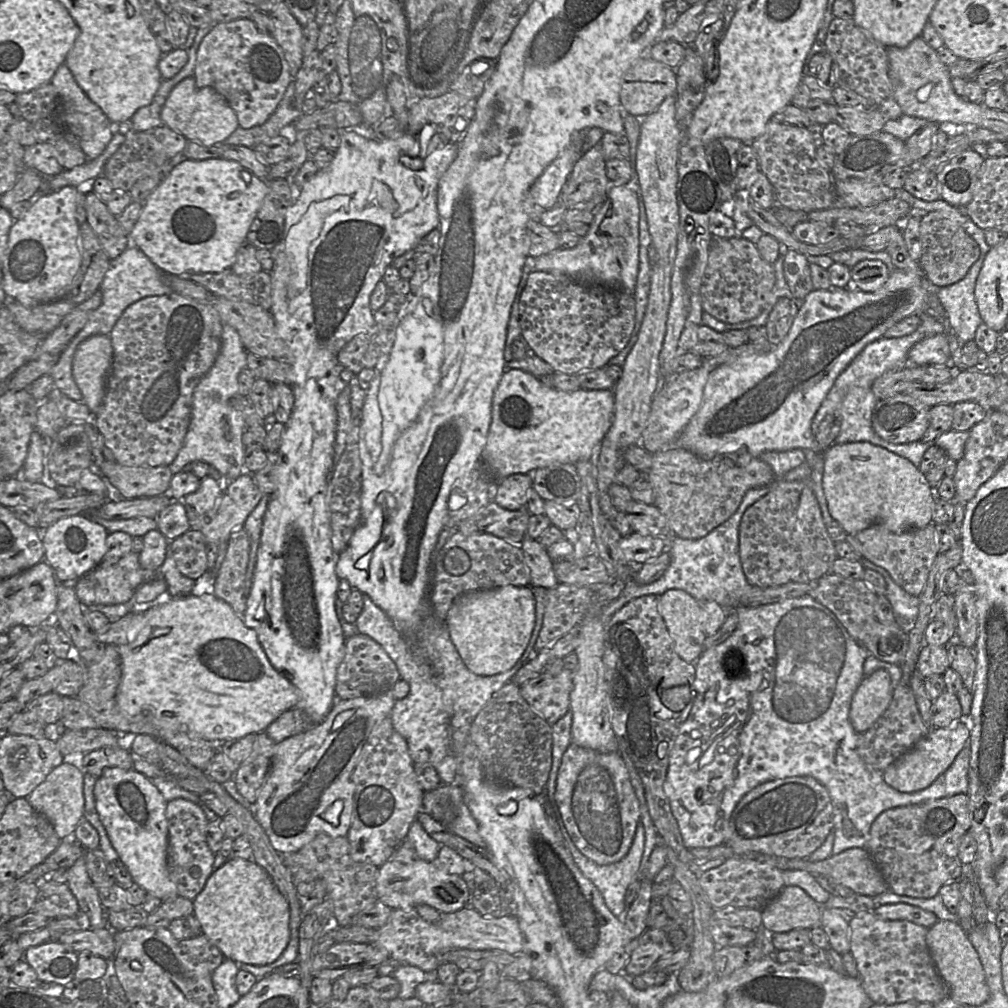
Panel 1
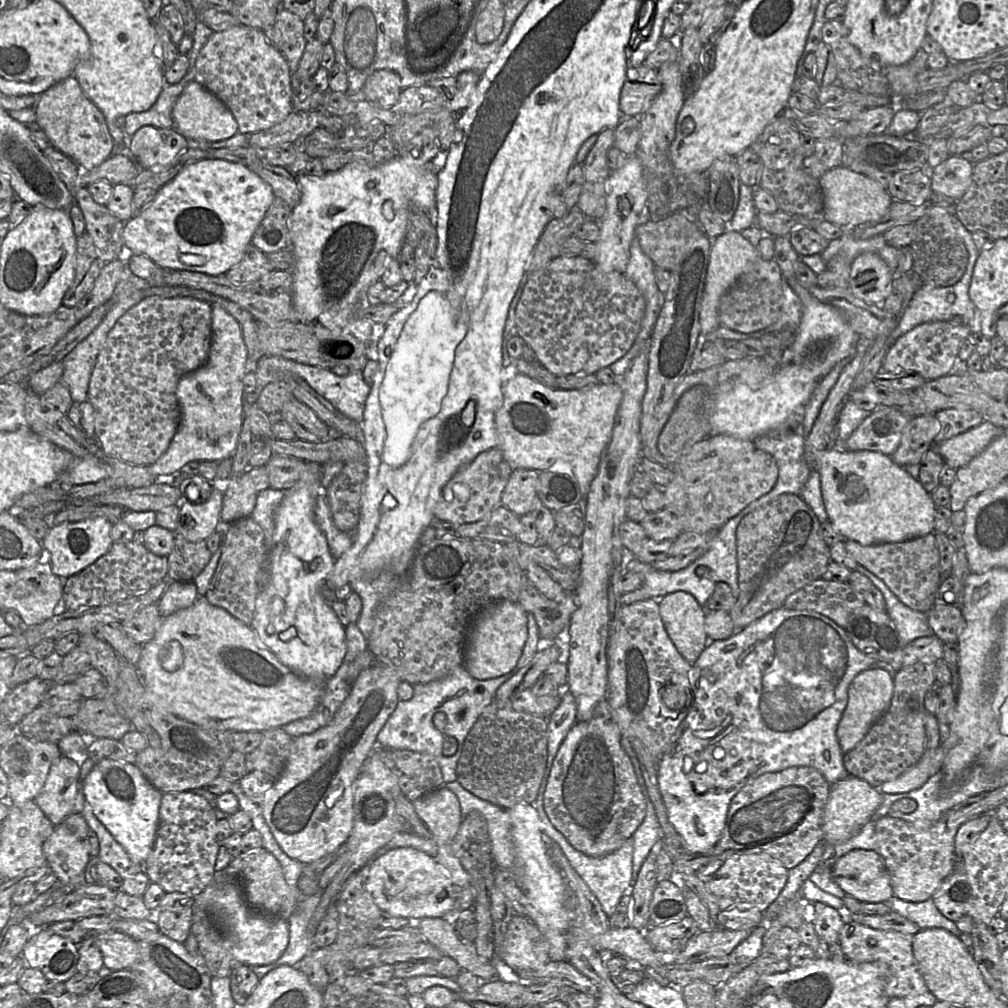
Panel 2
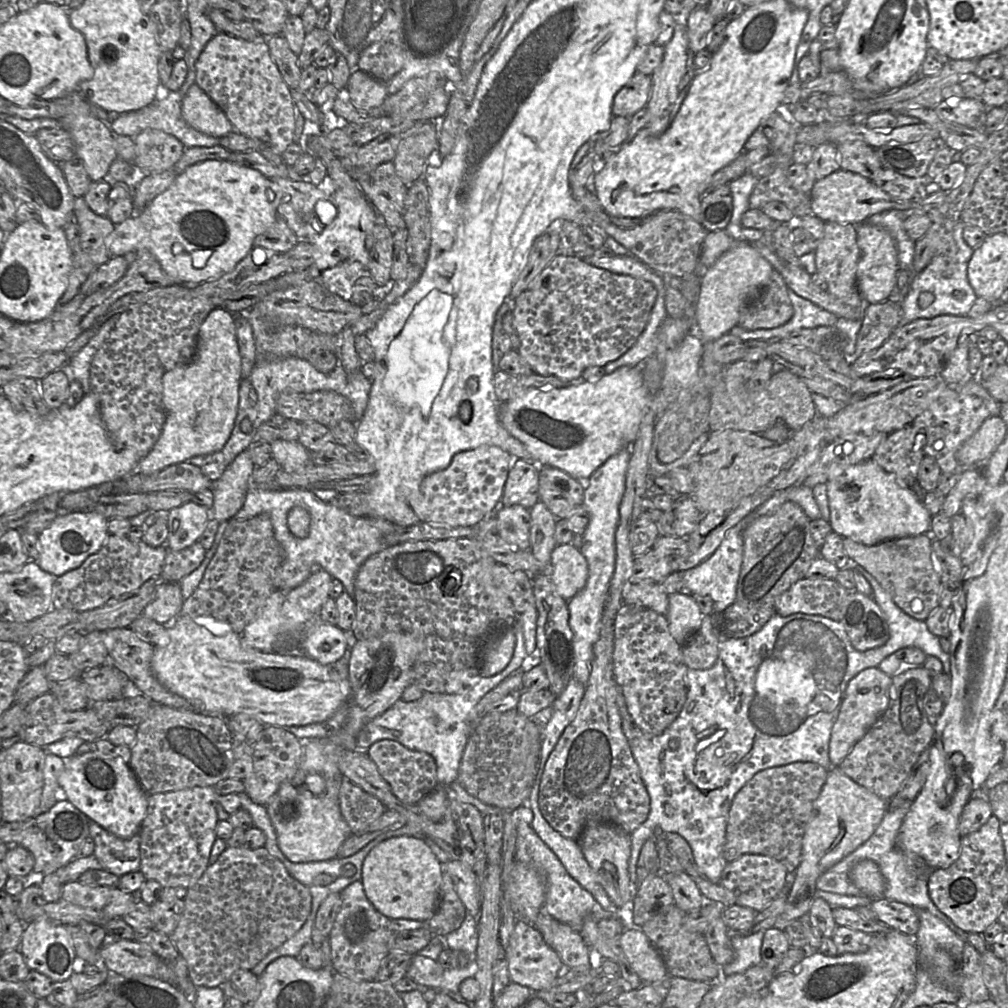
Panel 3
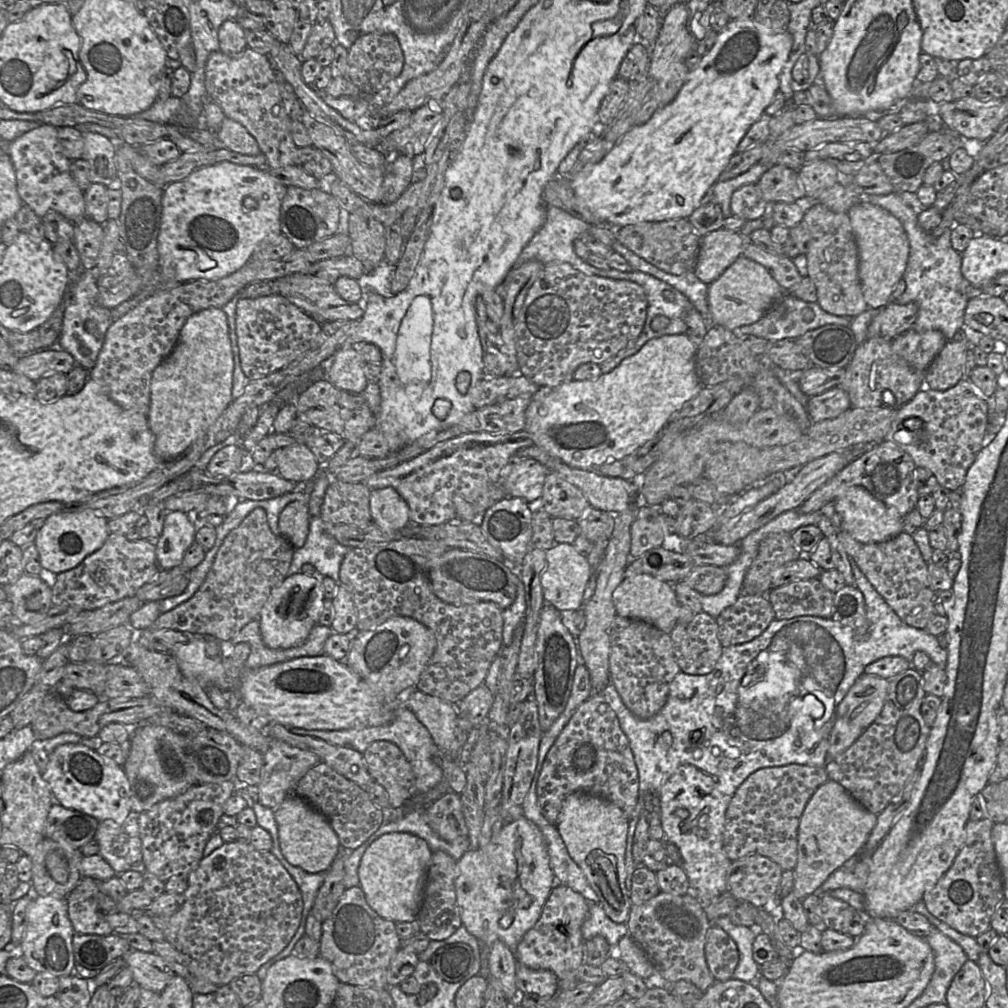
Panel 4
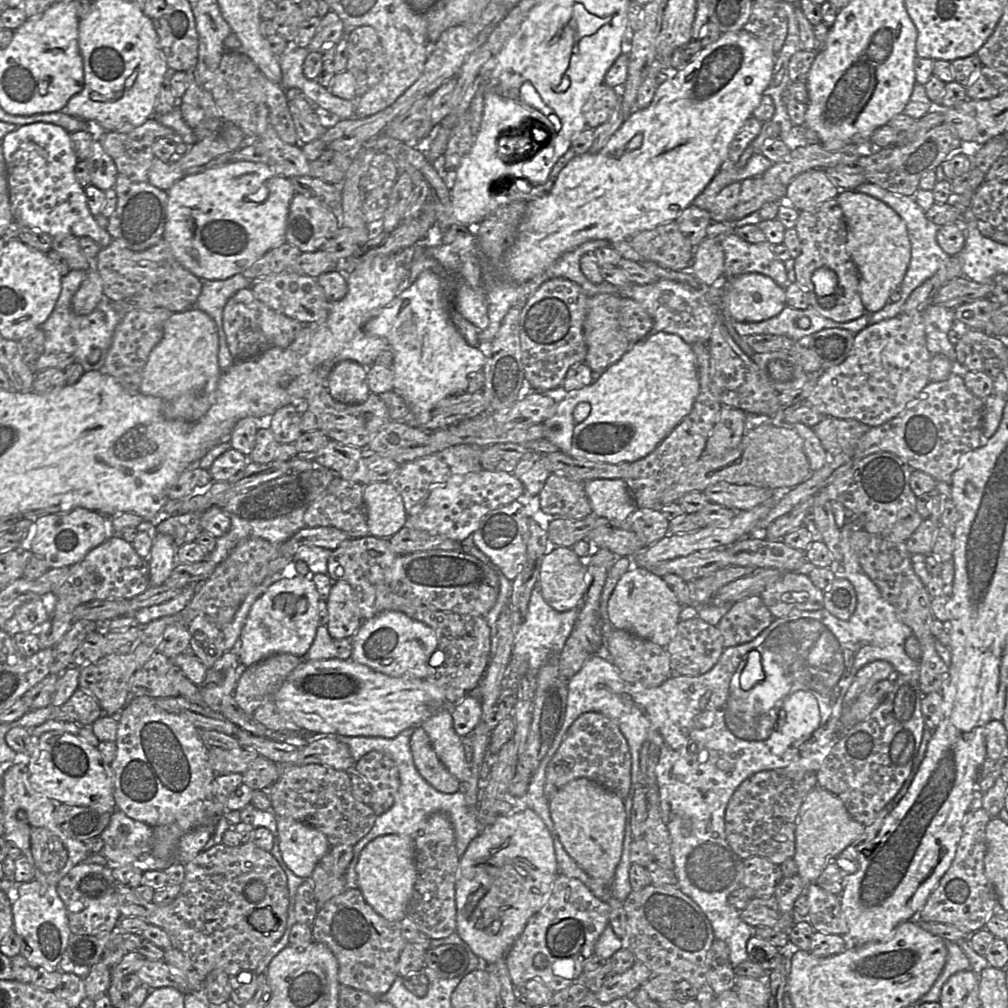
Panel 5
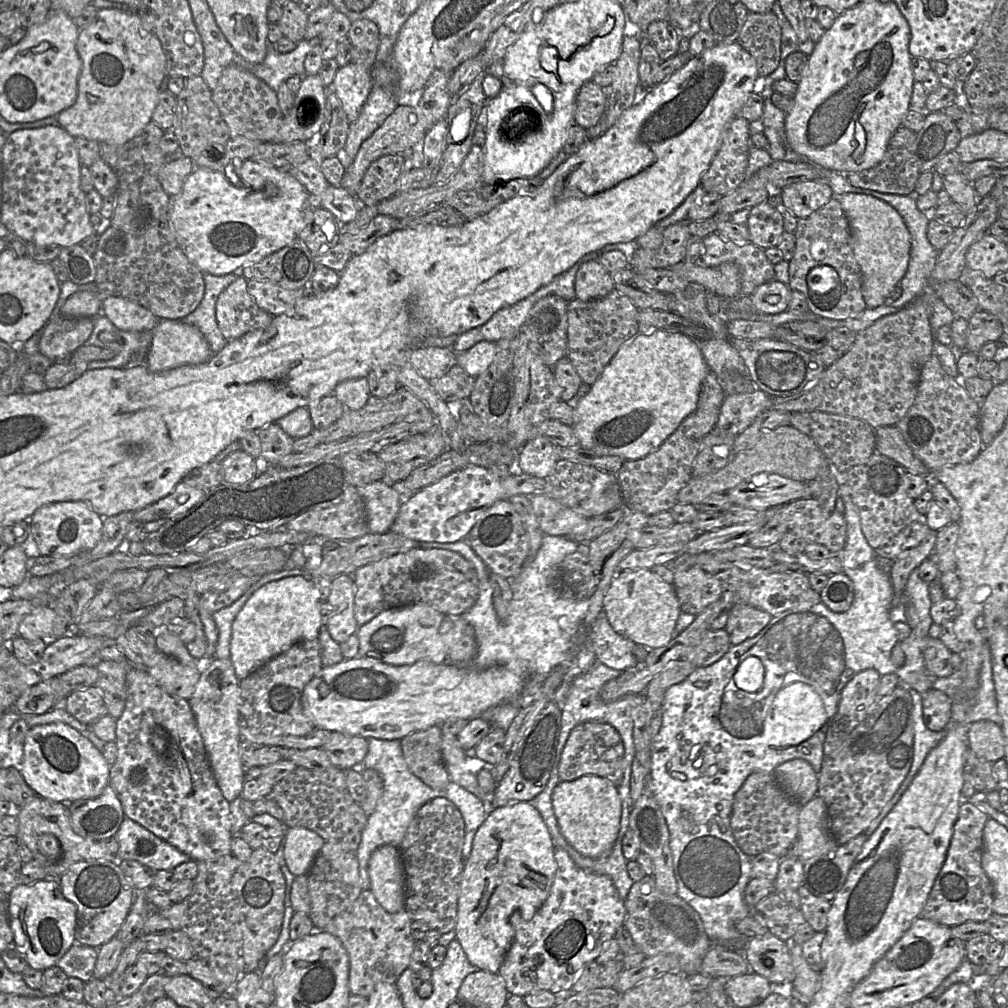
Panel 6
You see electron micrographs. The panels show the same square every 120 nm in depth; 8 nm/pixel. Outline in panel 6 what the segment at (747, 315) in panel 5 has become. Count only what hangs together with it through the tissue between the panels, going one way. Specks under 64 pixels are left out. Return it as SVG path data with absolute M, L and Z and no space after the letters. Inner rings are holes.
M773 279L758 286L750 298L760 313L778 314L788 309L791 291L789 285Z

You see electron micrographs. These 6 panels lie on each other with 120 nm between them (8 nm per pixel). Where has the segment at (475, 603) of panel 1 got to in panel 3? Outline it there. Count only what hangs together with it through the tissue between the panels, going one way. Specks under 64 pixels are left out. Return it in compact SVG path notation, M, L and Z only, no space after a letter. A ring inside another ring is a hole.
M506 627L496 633L480 654L480 675L491 677L502 672L512 659L515 643L516 637L512 628Z

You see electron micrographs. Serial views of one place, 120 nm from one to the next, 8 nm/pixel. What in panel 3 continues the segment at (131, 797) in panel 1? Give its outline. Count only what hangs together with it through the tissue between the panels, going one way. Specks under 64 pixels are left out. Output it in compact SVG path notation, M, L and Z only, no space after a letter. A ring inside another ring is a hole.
M102 753L75 754L66 761L59 777L62 795L89 819L121 839L140 834L146 817L148 795L139 786L132 770L120 758Z

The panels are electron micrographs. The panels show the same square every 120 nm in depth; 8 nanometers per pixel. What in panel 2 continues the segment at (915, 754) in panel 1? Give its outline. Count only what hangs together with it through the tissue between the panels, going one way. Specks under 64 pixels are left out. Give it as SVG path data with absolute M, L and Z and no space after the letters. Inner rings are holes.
M940 744L937 748L926 749L920 760L897 778L883 783L882 793L905 793L921 788L927 780L941 771L946 750Z

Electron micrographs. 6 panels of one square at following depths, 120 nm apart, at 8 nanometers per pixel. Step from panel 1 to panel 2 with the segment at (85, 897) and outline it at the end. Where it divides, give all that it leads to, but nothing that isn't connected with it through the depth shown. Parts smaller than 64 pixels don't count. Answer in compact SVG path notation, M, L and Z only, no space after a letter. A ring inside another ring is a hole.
M72 813L67 816L60 824L54 826L51 835L43 844L43 851L46 858L46 863L51 868L51 871L57 876L59 882L68 888L78 888L82 885L90 885L85 883L85 871L88 861L90 860L90 843L89 843L90 828L81 813Z

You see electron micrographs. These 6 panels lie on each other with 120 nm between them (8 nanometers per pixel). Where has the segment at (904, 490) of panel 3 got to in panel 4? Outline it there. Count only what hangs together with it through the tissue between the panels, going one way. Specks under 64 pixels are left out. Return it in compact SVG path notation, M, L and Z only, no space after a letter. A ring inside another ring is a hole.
M862 486L847 489L834 500L834 507L841 518L841 530L864 544L887 541L903 532L903 517L895 508L888 507Z

